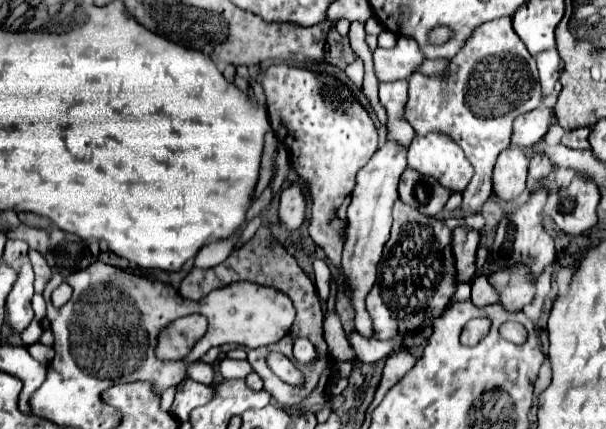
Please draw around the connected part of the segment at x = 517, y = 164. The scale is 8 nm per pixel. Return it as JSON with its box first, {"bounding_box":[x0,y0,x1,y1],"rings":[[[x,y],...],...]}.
{"bounding_box":[493,147,529,201],"rings":[[[509,147],[497,157],[493,169],[493,191],[499,199],[511,201],[525,191],[527,165],[529,161],[519,147]]]}

